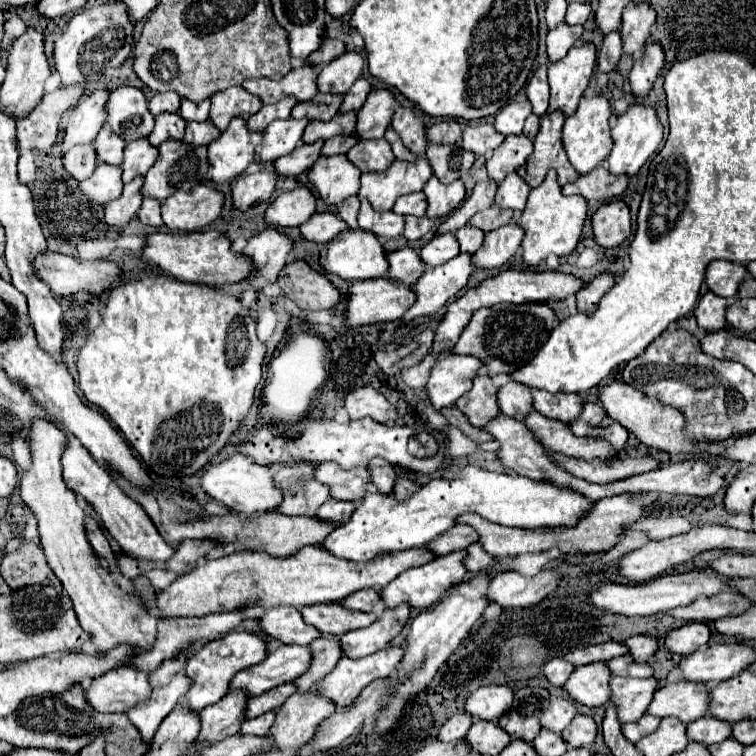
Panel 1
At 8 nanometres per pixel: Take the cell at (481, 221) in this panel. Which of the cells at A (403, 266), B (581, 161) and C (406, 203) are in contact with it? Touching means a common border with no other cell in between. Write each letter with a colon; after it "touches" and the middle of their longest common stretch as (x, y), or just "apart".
A: apart
B: apart
C: apart

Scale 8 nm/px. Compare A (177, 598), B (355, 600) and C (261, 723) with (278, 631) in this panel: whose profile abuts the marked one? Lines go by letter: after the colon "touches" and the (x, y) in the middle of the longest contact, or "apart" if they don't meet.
A: touches (283, 605)
B: apart
C: apart

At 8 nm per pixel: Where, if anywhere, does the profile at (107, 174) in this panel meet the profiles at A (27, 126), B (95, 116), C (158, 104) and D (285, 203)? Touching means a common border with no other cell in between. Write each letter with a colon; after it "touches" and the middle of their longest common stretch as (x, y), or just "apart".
A: apart
B: apart
C: apart
D: apart

